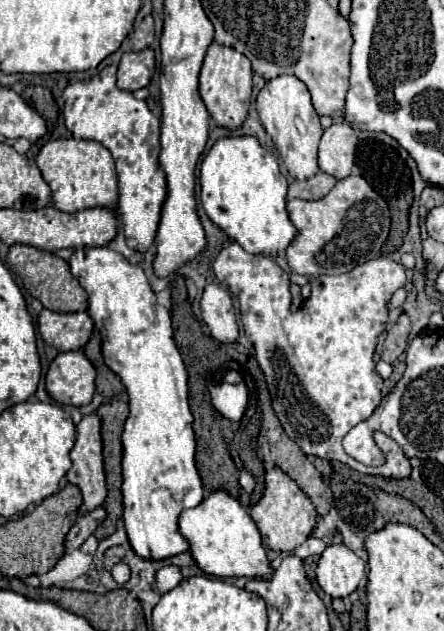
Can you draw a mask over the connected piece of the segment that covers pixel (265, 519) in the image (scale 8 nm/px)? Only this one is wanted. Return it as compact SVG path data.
M280 467L266 469L266 489L262 499L250 509L254 523L262 533L262 541L268 549L274 551L294 551L300 547L312 533L316 525L316 507L310 497L296 485L292 477L288 477Z

